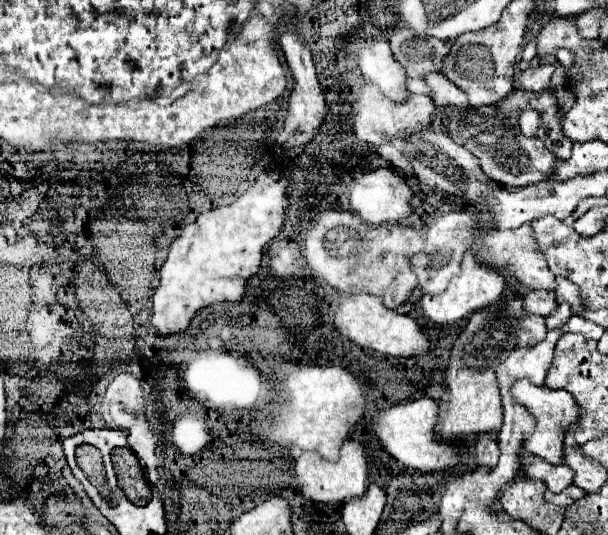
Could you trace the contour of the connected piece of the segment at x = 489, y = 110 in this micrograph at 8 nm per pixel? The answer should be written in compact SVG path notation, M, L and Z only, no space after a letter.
M428 73L424 77L430 87L430 97L436 103L432 129L444 131L454 143L468 147L468 151L480 161L480 169L502 187L526 187L530 183L544 181L552 173L552 163L556 163L556 155L552 155L540 139L528 139L522 135L514 117L504 117L496 111L494 105L472 107L466 101L466 95L450 83L442 73Z

